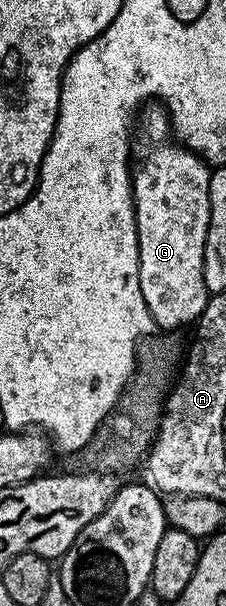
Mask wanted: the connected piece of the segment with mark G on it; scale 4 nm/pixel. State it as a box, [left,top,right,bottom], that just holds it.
[132,143,210,331]

